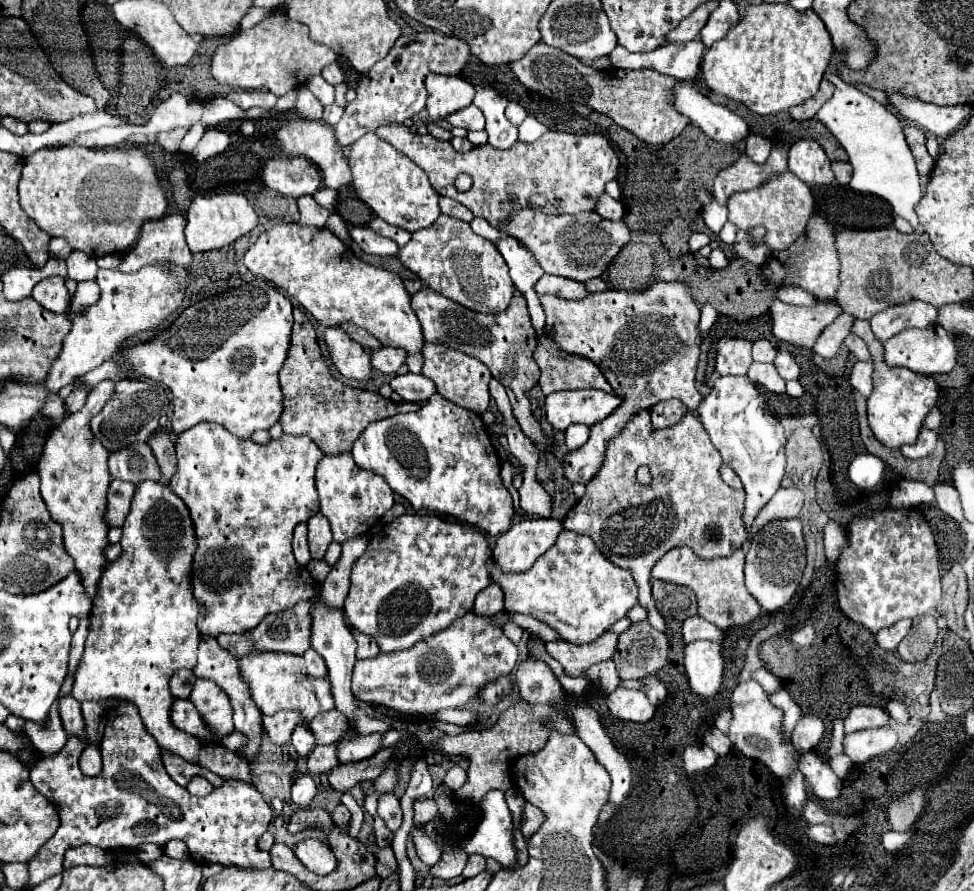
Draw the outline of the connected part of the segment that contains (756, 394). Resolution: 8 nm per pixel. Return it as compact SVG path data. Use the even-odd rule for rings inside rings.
M719 377L711 389L711 393L703 399L703 403L699 405L699 413L701 413L701 423L705 427L705 431L709 433L713 445L717 447L717 451L723 457L723 463L731 465L735 469L735 473L741 477L747 499L745 499L745 527L751 527L751 521L757 517L759 509L775 495L775 491L781 485L783 473L785 473L785 431L779 419L775 419L773 415L767 412L765 397L758 390L757 386L751 382L749 377Z

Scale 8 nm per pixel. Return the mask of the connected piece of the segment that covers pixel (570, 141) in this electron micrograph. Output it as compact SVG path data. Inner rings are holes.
M401 123L383 125L375 133L417 163L427 173L433 189L439 195L463 203L469 211L473 211L475 217L487 219L493 227L497 227L497 223L501 223L515 207L531 207L553 215L593 211L597 197L605 191L605 183L613 181L619 169L619 159L603 135L571 135L549 131L533 143L517 141L507 151L481 145L469 153L459 153L449 141L411 133ZM459 173L469 173L473 177L471 191L459 193L455 189L453 181Z

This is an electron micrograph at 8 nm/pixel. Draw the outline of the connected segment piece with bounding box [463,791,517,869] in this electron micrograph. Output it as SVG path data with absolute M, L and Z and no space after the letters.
M491 791L481 801L481 811L485 823L479 823L477 829L465 839L463 849L471 853L481 853L495 859L503 869L517 863L517 847L513 833L511 811L505 803L503 791Z

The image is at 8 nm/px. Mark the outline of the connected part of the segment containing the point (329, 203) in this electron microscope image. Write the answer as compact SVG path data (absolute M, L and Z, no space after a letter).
M319 189L315 195L315 201L319 201L323 207L327 207L329 211L335 209L335 199L337 199L337 191L333 189Z

